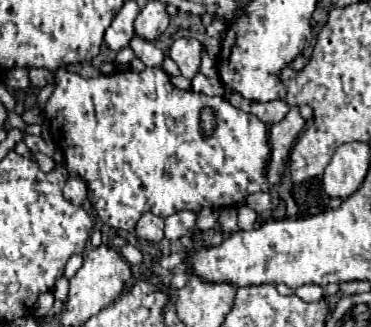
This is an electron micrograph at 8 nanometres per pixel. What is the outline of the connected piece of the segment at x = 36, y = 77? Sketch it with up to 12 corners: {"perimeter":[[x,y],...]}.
{"perimeter":[[28,69],[28,79],[38,89],[48,83],[48,69]]}

